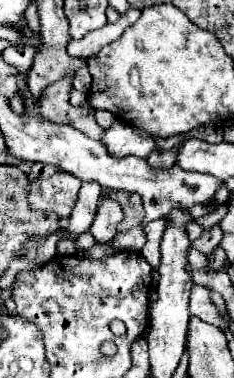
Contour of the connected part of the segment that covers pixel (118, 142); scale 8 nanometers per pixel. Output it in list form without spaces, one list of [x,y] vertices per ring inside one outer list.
[[[121,119],[113,121],[113,125],[101,137],[101,143],[105,145],[107,153],[115,159],[123,159],[127,155],[147,159],[151,153],[161,151],[149,133],[141,133],[131,125],[123,123]]]

